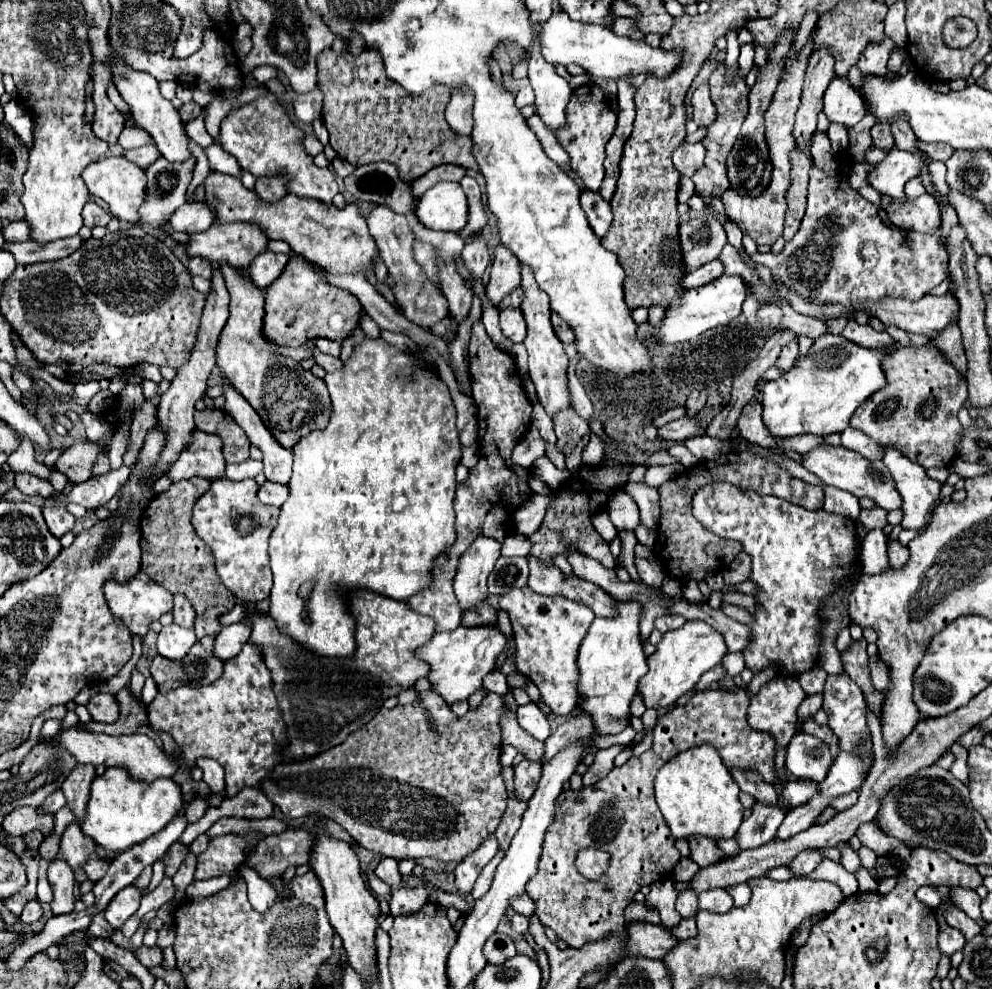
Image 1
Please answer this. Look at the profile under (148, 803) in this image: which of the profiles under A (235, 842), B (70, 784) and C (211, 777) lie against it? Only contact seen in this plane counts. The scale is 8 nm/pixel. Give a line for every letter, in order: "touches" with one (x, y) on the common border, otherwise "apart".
A: apart
B: touches (87, 799)
C: apart

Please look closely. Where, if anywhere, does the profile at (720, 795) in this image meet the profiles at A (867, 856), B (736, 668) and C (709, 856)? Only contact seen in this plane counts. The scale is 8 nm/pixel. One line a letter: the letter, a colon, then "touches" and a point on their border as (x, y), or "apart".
A: apart
B: apart
C: touches (700, 835)

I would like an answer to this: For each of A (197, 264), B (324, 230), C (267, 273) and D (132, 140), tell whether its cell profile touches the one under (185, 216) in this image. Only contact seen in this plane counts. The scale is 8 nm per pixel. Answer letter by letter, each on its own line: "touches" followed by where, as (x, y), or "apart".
A: apart
B: touches (210, 209)
C: apart
D: apart

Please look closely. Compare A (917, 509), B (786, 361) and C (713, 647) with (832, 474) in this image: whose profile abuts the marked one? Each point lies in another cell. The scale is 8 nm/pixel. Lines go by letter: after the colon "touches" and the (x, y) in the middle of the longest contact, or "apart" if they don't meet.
A: touches (893, 482)
B: apart
C: apart

